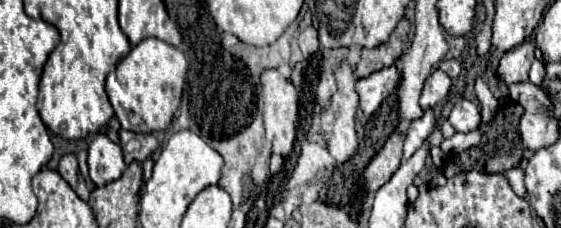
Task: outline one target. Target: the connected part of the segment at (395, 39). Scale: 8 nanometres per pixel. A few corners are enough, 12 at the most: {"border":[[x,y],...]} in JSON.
{"border":[[403,18],[385,44],[363,50],[355,78],[393,66],[409,44]]}

